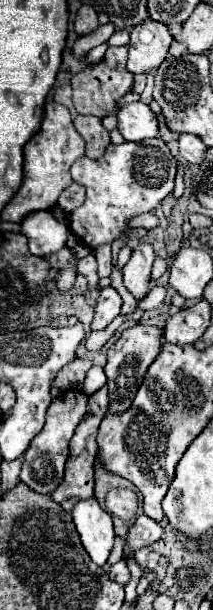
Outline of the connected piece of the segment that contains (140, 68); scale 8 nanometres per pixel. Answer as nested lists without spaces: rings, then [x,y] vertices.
[[[147,19],[145,23],[133,27],[129,39],[127,71],[139,75],[157,69],[165,61],[171,41],[173,37],[163,23]]]

